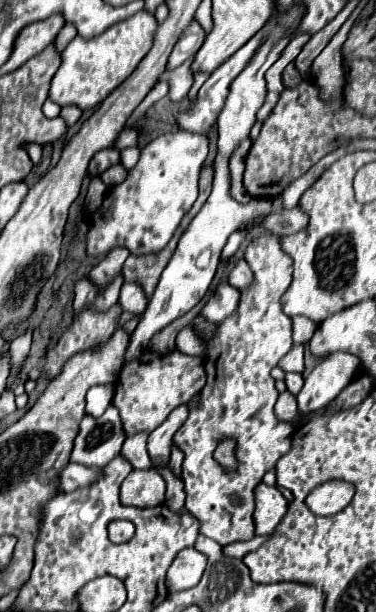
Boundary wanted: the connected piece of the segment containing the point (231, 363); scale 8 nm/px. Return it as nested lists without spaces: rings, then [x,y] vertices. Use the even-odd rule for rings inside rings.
[[[262,234],[254,238],[244,252],[244,260],[248,262],[254,282],[246,292],[240,290],[240,302],[234,312],[234,316],[228,316],[222,320],[212,336],[204,336],[200,330],[194,330],[200,340],[206,344],[206,384],[200,390],[200,404],[196,410],[190,410],[186,422],[178,428],[174,434],[174,444],[184,452],[182,462],[182,480],[184,490],[188,486],[188,496],[184,510],[188,510],[194,518],[200,522],[200,534],[216,540],[220,546],[238,542],[238,540],[250,540],[254,536],[254,490],[262,482],[262,476],[276,466],[276,462],[290,450],[290,436],[292,436],[292,424],[280,422],[274,414],[274,404],[278,398],[278,390],[274,388],[274,378],[270,376],[270,370],[278,364],[278,360],[292,348],[292,320],[284,314],[280,306],[280,298],[288,290],[292,282],[292,260],[286,252],[282,252],[280,238],[274,234]],[[222,440],[234,440],[236,442],[236,470],[226,470],[218,464],[214,458],[214,450]]]

